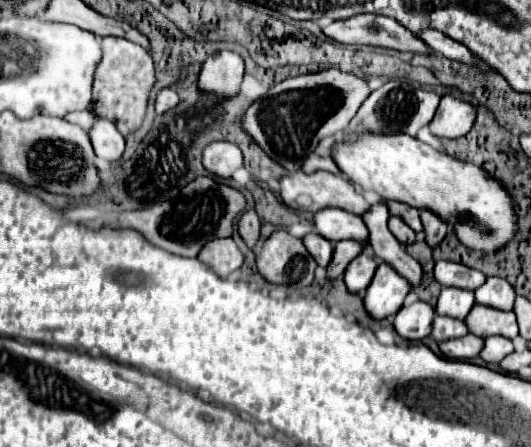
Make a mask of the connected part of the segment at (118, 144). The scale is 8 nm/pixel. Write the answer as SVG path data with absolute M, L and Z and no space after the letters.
M90 107L90 111L94 115L94 125L88 131L88 135L90 135L90 141L92 141L94 153L100 159L106 159L106 161L120 159L122 153L124 153L124 137L120 135L120 131L116 129L116 125L112 121L96 115L92 107Z

